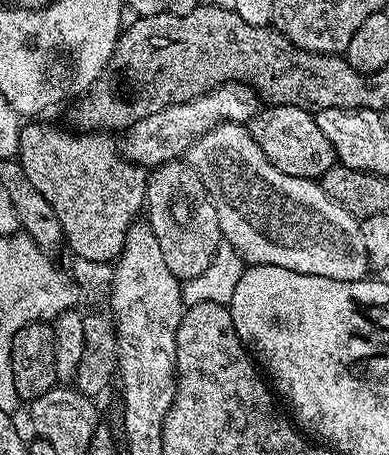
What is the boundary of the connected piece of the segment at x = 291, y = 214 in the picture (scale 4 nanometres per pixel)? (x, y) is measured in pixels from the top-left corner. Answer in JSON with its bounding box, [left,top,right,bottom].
[187,122,371,280]

